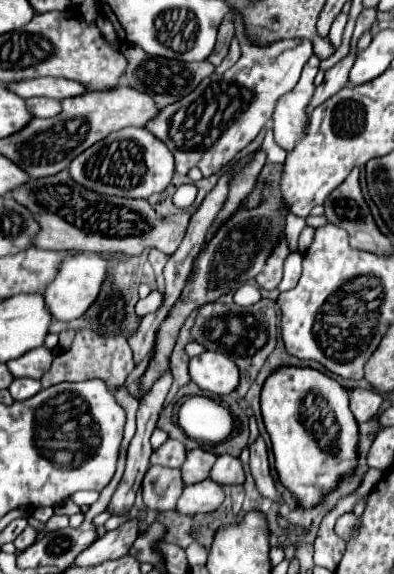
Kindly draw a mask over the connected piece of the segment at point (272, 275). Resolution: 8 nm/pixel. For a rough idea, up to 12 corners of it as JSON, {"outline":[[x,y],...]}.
{"outline":[[286,241],[272,253],[256,283],[268,291],[278,287],[282,265],[290,253]]}

